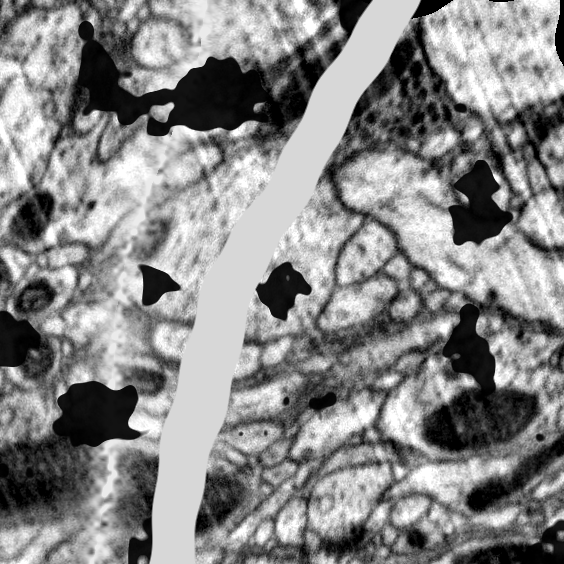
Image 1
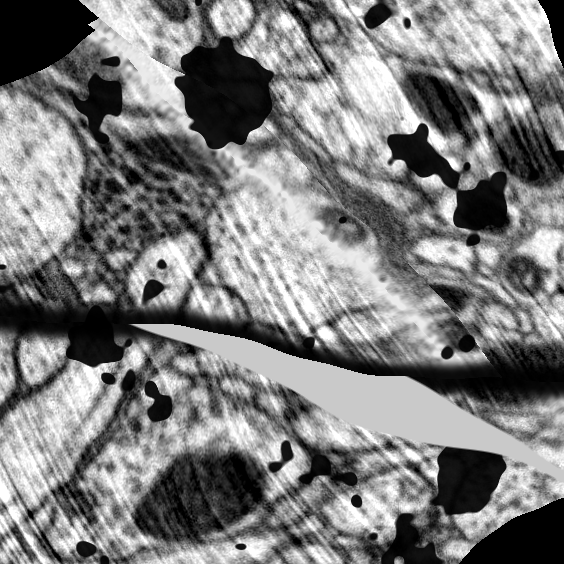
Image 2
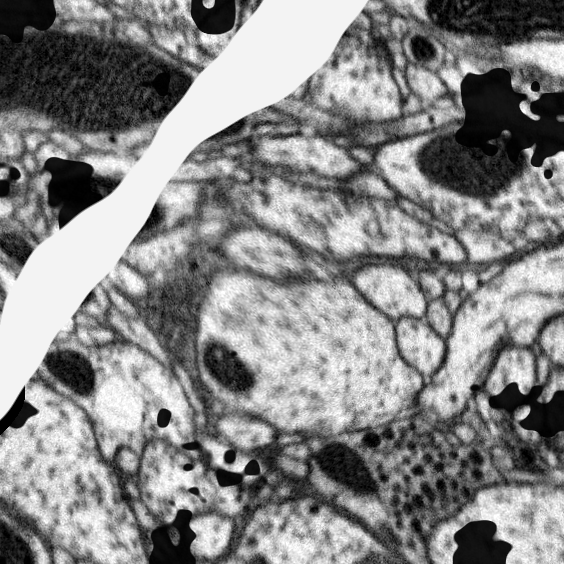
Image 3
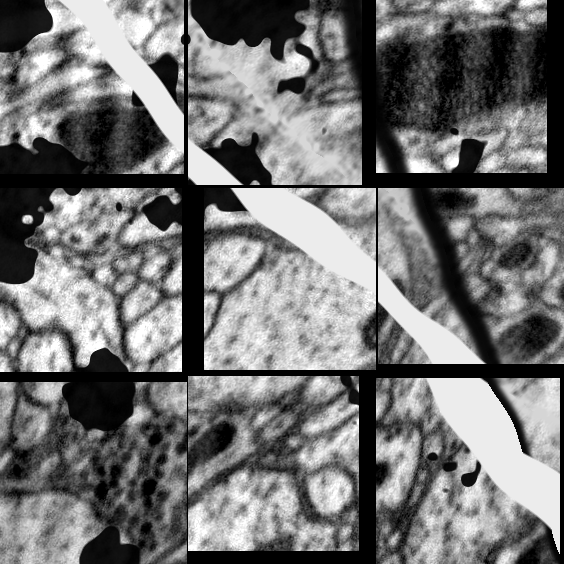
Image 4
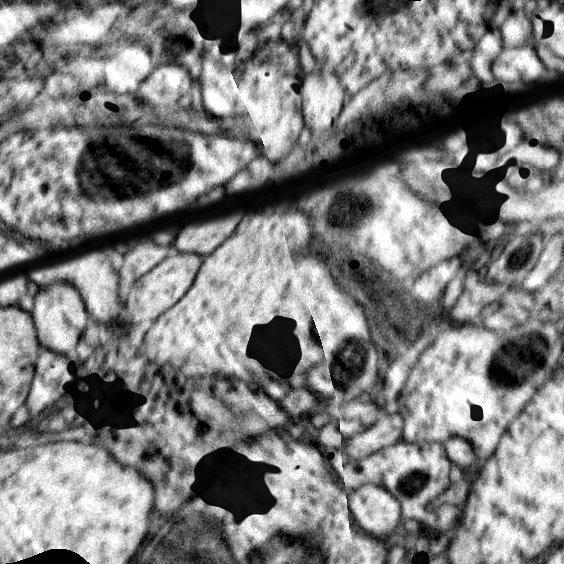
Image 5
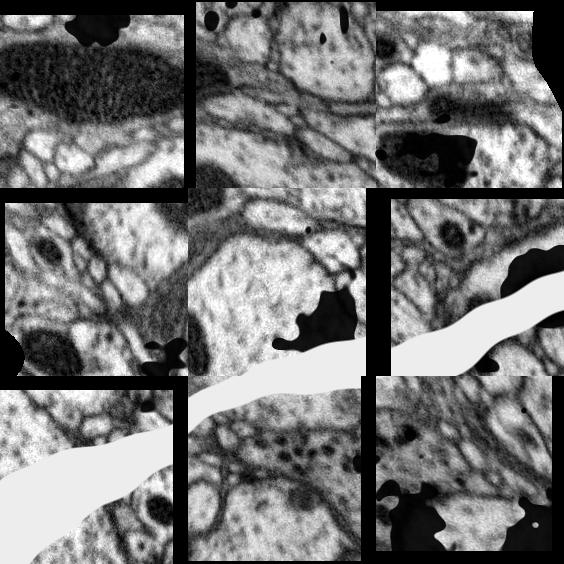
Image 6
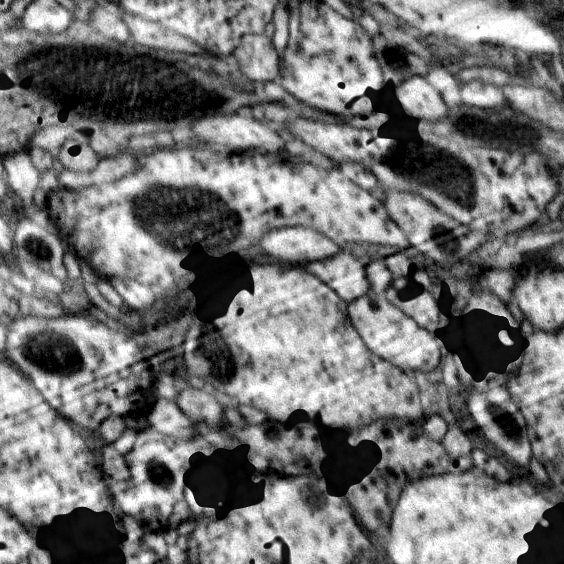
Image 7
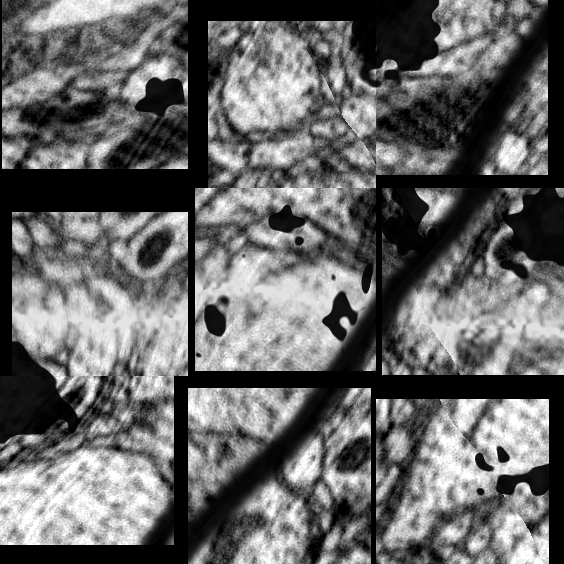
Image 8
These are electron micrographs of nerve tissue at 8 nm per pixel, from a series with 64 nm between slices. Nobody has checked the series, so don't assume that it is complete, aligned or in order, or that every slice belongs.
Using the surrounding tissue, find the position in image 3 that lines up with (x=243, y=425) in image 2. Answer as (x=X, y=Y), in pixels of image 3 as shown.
(x=424, y=187)

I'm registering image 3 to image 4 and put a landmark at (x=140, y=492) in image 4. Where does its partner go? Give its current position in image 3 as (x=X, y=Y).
(x=416, y=486)

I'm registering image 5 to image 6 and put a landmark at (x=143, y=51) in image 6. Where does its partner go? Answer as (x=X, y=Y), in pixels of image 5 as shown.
(x=410, y=104)

